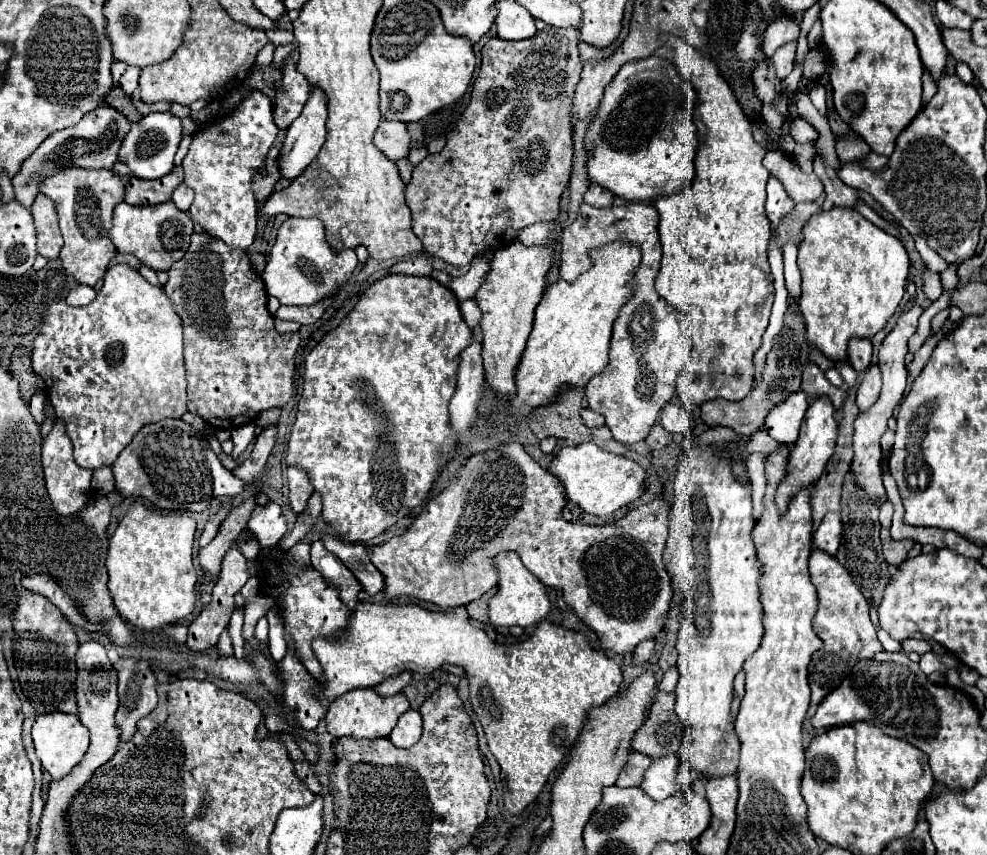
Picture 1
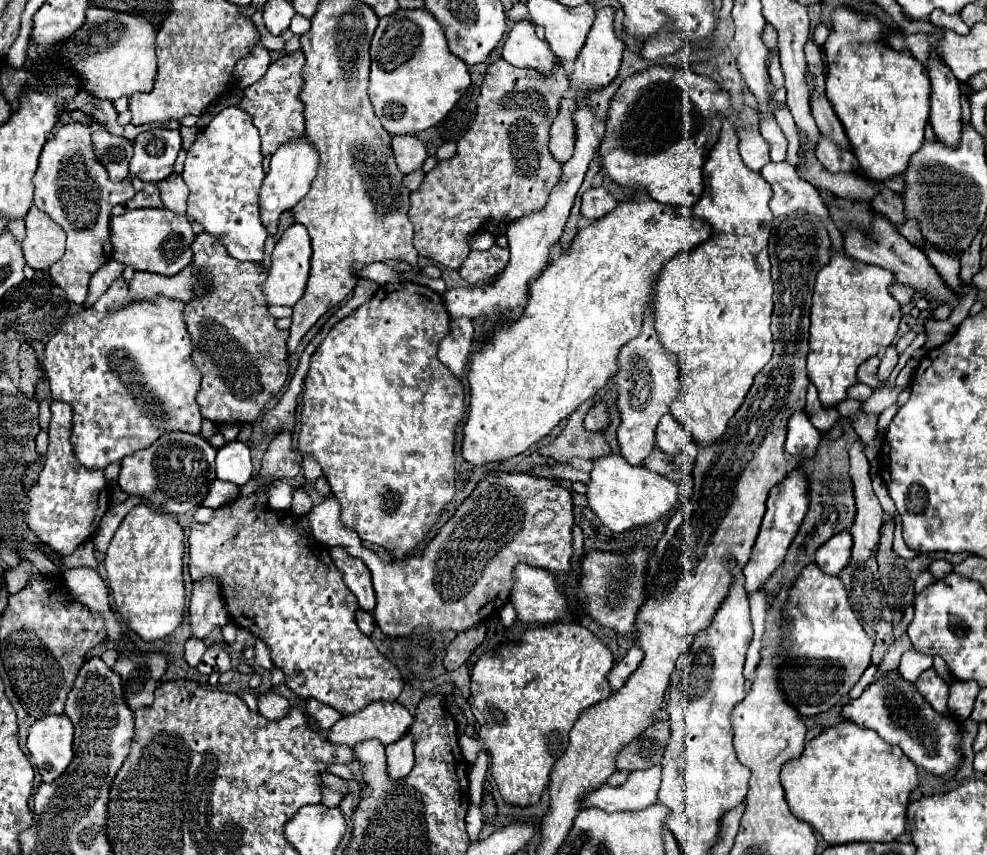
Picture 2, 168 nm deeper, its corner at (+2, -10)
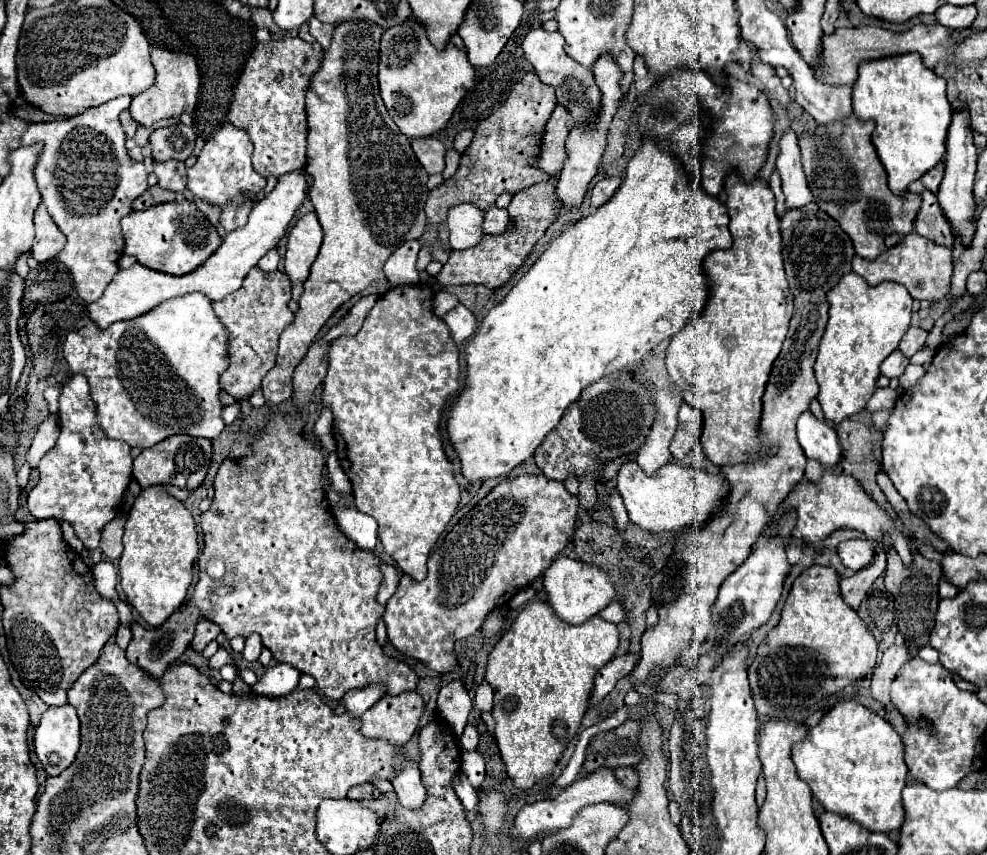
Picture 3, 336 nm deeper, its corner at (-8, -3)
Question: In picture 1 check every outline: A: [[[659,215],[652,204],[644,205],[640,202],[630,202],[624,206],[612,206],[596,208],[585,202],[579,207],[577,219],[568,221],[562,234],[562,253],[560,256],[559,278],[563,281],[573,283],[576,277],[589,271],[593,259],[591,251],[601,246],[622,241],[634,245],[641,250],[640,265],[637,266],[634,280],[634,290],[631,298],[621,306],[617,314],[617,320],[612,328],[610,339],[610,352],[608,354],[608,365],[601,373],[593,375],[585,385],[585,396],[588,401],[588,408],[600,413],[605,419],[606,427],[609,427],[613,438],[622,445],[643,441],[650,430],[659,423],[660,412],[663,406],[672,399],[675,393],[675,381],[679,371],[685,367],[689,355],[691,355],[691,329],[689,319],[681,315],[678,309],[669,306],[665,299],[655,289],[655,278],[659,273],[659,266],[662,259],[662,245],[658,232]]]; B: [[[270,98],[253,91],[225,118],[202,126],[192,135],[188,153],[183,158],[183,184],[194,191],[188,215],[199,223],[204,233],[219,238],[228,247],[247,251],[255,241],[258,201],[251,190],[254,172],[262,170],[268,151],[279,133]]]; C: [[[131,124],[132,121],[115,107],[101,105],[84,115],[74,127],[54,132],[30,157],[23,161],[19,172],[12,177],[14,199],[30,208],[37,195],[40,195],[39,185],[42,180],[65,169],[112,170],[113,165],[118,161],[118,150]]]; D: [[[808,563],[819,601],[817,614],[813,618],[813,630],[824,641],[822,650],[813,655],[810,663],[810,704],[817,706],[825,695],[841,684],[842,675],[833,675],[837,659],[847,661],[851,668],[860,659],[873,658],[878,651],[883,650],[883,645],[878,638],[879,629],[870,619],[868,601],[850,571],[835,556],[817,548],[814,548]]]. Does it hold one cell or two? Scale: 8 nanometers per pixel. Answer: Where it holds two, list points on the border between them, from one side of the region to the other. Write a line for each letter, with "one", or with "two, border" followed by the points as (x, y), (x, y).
A: one
B: one
C: one
D: one

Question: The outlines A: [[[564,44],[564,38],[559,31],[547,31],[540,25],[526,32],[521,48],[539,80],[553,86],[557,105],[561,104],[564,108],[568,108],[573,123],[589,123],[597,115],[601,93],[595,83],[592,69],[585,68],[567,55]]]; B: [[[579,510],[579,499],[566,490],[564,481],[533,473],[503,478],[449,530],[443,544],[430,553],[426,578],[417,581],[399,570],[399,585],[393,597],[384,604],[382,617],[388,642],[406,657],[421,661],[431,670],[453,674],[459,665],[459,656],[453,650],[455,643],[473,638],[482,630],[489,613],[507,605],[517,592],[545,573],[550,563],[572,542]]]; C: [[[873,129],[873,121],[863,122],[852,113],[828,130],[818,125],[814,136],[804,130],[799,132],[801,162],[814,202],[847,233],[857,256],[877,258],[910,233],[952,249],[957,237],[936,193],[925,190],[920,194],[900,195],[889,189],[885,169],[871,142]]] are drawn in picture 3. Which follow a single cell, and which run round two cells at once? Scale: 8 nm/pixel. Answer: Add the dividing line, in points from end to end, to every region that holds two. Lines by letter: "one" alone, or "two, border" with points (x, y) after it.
A: one
B: one
C: two, border (920, 194), (920, 206), (912, 221), (913, 232)

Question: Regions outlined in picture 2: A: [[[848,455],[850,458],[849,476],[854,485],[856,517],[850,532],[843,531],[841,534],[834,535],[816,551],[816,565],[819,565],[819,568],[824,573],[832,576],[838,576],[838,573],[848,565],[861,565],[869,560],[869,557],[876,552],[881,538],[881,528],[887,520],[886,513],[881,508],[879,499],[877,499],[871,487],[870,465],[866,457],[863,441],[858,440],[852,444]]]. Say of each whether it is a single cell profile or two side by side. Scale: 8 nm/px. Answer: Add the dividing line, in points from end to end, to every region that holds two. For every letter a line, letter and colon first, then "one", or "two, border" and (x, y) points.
A: two, border (850, 532), (852, 546), (848, 559), (849, 564)

